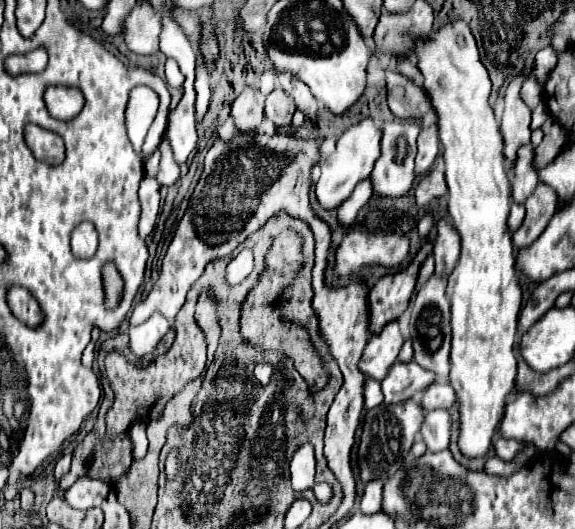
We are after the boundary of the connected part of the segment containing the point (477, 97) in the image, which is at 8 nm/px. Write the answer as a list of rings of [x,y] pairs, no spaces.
[[[463,20],[449,22],[433,32],[429,42],[417,46],[417,68],[421,70],[425,90],[433,102],[439,116],[439,138],[443,144],[445,158],[445,178],[449,186],[449,218],[461,240],[461,258],[449,276],[447,298],[451,304],[451,386],[459,404],[459,450],[465,458],[483,458],[489,452],[493,434],[505,412],[505,400],[515,388],[517,360],[513,356],[513,340],[517,332],[517,316],[521,310],[521,288],[515,276],[513,244],[507,226],[509,206],[511,206],[511,186],[505,170],[503,146],[499,126],[489,108],[491,80],[485,66],[479,60],[477,42]]]

